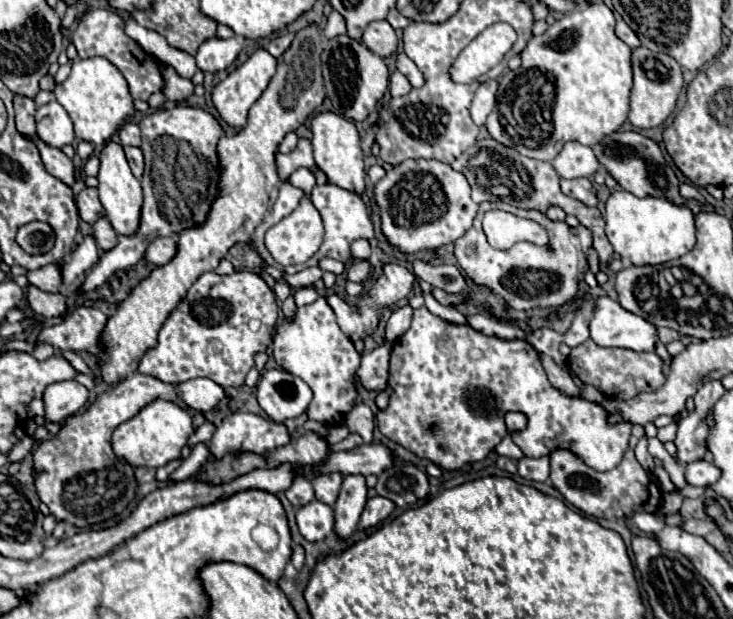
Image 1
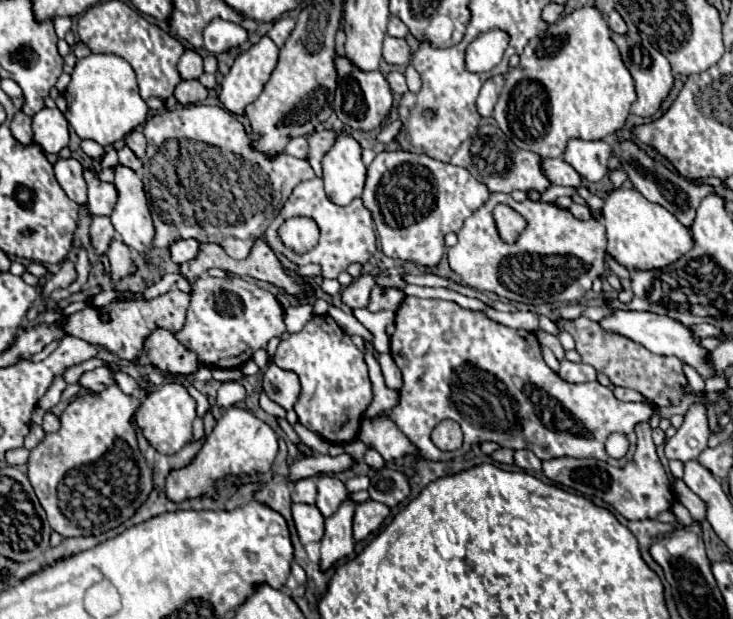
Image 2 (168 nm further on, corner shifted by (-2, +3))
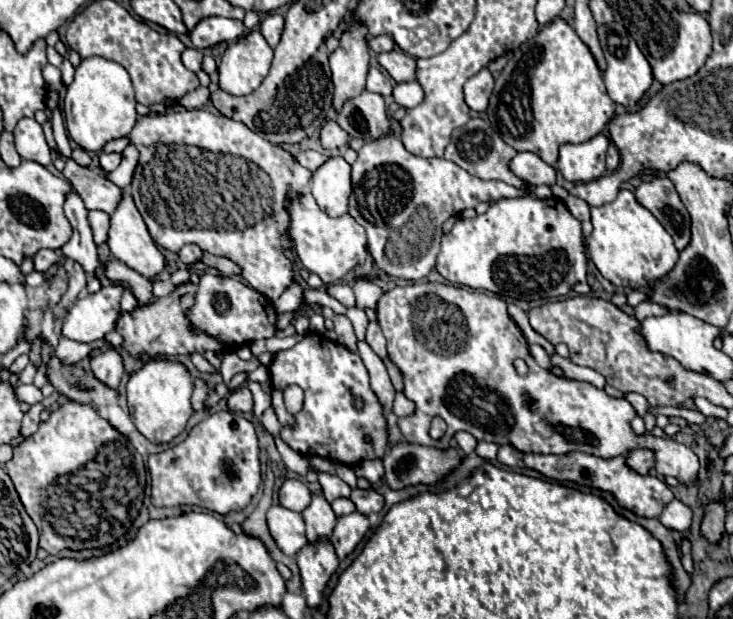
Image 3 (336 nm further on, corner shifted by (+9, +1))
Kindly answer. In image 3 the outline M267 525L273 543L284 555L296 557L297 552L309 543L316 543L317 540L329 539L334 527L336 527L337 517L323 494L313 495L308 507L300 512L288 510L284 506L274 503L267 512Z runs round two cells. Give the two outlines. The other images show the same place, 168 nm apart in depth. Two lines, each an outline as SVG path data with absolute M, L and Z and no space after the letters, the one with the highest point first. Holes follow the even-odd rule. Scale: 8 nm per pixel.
M323 494L313 495L308 507L302 511L304 519L306 539L309 543L316 543L317 540L329 539L337 517Z
M274 503L267 512L267 525L273 543L284 555L296 557L297 552L309 544L304 519L300 512L288 510Z

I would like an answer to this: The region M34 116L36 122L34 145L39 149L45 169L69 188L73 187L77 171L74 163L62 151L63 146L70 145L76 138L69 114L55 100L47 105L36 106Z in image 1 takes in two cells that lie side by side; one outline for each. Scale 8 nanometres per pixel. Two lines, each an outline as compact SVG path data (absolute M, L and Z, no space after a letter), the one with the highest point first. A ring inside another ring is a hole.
M58 101L36 106L34 116L36 137L39 137L46 145L62 149L76 138L71 118Z
M39 137L34 138L34 145L38 147L40 157L48 173L65 183L69 188L73 187L77 171L73 166L74 163L63 153L62 149L46 145Z

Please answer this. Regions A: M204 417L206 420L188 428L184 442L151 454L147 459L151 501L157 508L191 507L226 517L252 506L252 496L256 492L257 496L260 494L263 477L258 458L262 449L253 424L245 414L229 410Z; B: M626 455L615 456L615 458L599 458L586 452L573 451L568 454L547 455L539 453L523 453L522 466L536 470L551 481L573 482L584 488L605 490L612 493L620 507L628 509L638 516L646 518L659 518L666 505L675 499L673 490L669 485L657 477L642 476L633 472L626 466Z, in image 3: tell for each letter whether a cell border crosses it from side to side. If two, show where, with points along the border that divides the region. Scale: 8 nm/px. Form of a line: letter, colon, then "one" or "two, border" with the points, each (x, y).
A: one
B: one

